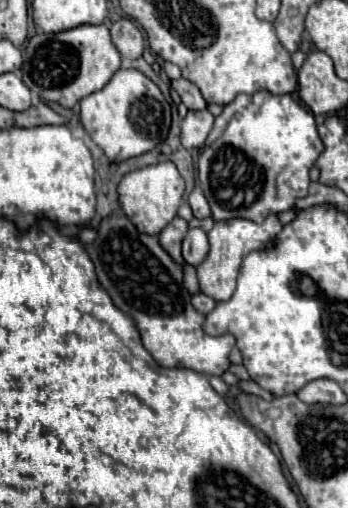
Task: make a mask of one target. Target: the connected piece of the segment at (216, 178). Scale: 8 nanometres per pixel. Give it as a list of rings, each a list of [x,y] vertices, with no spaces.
[[[269,91],[237,95],[215,119],[213,131],[209,133],[199,155],[199,181],[211,205],[213,219],[223,221],[243,217],[263,223],[267,215],[295,209],[295,199],[307,195],[309,169],[315,165],[321,151],[323,143],[319,139],[313,113],[307,111],[293,95],[273,95]]]

